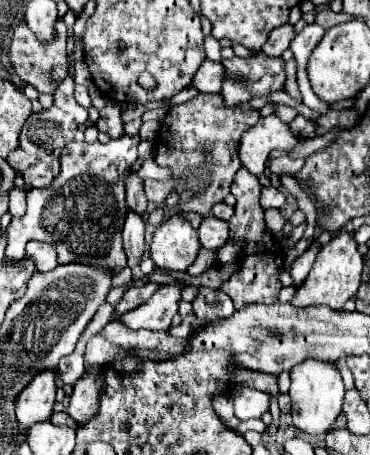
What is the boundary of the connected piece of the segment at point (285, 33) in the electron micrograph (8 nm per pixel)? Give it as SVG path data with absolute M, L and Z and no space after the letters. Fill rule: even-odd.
M283 24L281 28L275 28L269 34L269 40L263 46L263 52L267 56L281 56L289 48L289 44L291 44L293 38L295 38L295 28L291 24Z

